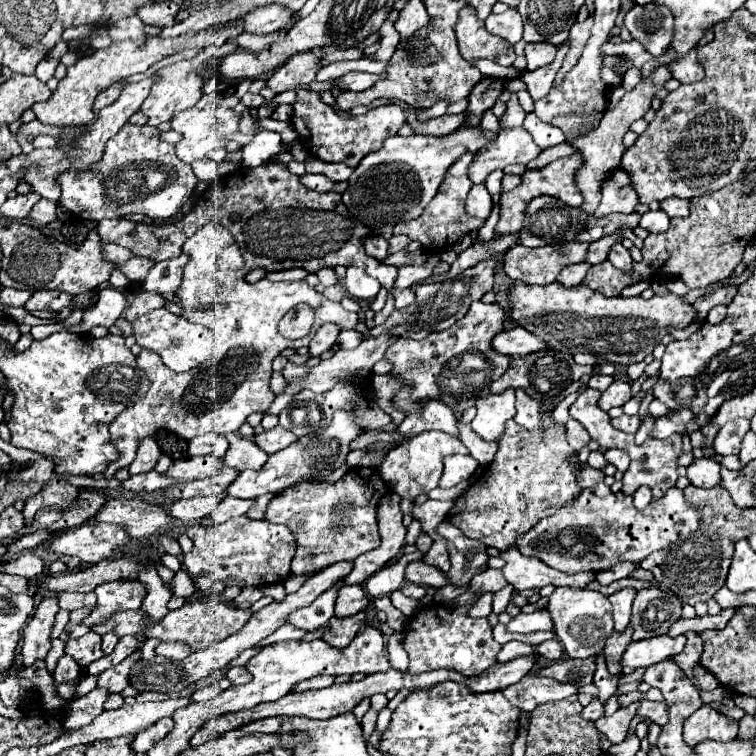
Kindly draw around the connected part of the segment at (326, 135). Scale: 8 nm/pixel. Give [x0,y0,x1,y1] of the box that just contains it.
[293,91,405,167]

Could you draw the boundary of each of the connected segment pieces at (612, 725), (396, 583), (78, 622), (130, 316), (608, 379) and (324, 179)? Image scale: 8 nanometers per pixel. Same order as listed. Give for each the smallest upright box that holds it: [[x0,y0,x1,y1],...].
[[595,701,641,743],[366,551,423,598],[60,609,87,641],[125,291,165,323],[589,375,613,391],[301,173,349,194]]

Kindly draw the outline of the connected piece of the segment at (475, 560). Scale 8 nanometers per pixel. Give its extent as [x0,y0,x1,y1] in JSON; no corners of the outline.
[437,521,489,587]

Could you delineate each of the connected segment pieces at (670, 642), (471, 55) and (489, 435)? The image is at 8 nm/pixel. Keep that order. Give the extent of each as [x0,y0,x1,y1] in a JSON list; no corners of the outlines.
[[621,635,685,675],[455,5,515,67],[471,389,515,441]]

